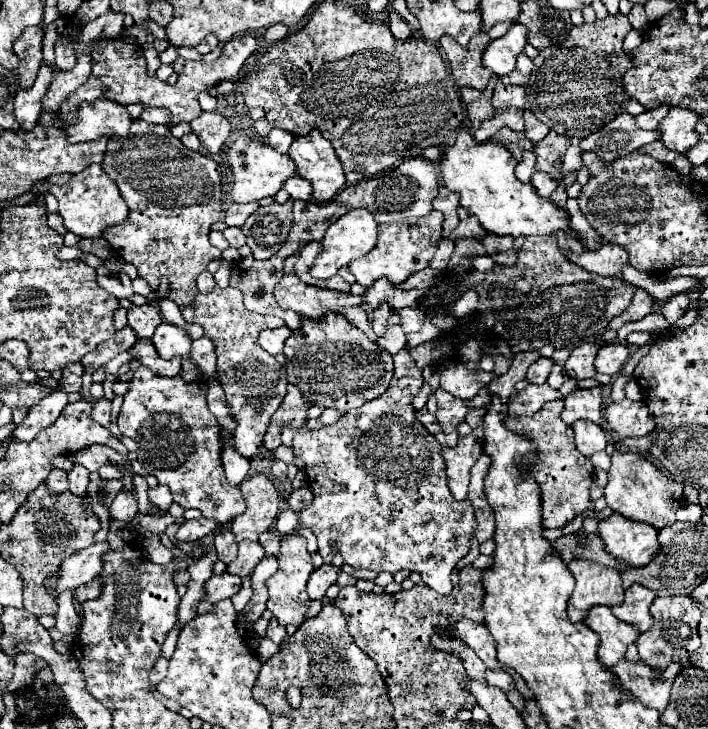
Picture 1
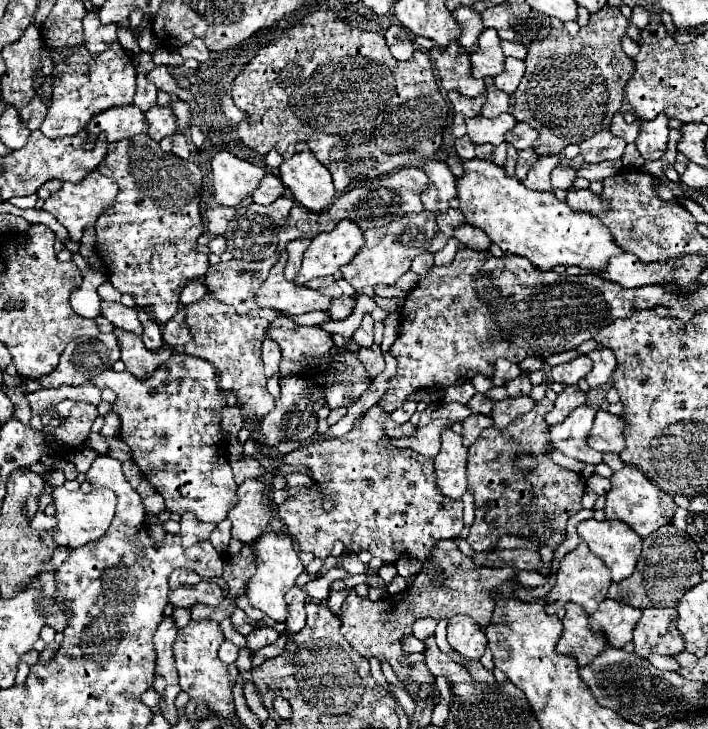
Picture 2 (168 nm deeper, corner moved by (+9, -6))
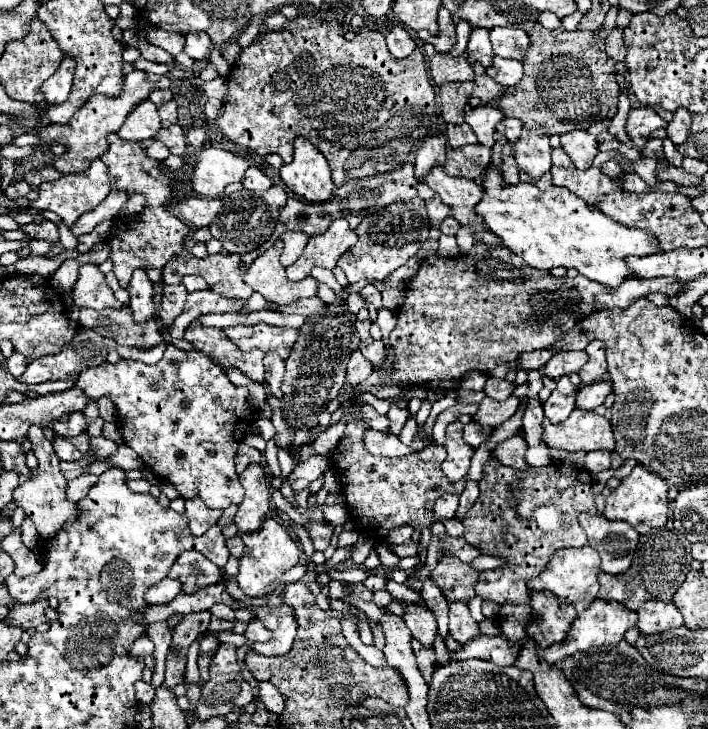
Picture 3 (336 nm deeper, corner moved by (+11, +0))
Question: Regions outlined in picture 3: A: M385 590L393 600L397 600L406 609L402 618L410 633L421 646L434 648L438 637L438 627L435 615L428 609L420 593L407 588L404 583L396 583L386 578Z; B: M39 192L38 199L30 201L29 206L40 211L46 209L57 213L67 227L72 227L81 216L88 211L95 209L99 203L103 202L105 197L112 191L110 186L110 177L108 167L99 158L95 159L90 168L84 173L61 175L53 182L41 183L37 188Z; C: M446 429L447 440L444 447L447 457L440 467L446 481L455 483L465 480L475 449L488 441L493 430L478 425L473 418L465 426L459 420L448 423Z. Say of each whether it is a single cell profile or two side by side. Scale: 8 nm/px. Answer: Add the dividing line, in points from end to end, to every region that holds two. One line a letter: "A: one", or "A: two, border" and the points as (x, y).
A: two, border (398, 601), (403, 599), (427, 609)
B: one
C: two, border (464, 426), (461, 436), (474, 449)

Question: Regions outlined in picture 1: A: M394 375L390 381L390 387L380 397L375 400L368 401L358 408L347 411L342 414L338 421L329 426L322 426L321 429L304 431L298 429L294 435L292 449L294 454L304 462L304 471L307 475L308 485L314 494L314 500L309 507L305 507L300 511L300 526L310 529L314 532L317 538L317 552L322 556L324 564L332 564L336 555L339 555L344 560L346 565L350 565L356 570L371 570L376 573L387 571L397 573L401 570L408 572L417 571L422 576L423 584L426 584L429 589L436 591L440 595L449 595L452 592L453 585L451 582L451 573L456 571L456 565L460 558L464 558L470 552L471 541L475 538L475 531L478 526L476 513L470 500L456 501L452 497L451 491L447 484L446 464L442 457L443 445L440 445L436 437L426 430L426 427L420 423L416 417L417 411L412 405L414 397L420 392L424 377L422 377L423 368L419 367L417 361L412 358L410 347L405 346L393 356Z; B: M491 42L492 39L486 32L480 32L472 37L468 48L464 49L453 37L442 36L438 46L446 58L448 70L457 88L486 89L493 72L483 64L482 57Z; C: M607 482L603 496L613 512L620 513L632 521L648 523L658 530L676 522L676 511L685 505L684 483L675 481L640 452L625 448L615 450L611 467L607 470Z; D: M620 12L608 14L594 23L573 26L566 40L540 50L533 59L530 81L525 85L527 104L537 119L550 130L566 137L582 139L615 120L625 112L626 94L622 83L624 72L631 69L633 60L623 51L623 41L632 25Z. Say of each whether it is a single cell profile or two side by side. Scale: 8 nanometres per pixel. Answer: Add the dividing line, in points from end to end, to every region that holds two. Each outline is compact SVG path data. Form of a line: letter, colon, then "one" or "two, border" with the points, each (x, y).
A: one
B: one
C: one
D: one

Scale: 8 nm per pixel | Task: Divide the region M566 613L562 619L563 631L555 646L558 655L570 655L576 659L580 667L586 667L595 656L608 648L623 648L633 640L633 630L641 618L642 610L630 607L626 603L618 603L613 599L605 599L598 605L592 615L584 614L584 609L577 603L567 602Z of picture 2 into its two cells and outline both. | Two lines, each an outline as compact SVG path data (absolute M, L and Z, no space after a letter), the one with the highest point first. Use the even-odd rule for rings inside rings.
M605 599L597 611L588 615L591 630L605 638L608 648L623 648L633 640L633 630L641 618L642 610Z
M567 602L562 619L563 631L555 646L558 655L570 655L580 667L586 667L595 656L608 649L603 636L594 633L588 623L588 614L577 603Z

